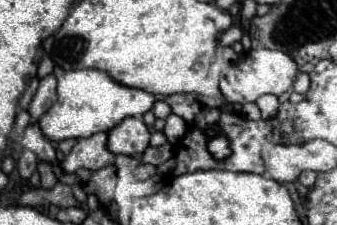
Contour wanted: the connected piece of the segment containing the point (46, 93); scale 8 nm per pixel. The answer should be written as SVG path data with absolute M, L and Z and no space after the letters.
M48 74L46 78L40 80L40 86L38 86L38 90L30 102L28 112L30 112L32 120L40 120L40 116L46 110L50 110L50 106L54 102L56 102L56 78L54 78L54 74Z

